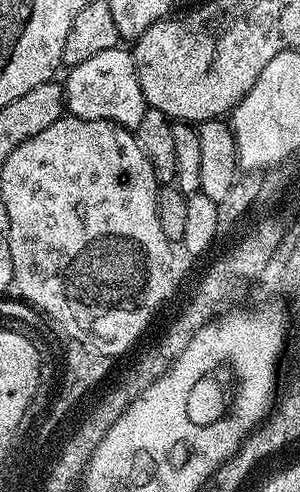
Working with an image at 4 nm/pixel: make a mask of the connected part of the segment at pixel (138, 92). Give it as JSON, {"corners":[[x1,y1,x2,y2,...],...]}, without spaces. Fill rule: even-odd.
{"corners":[[127,47,102,50,102,54,94,54,94,58,86,58,86,62,68,68,66,74,68,77,63,77,62,83,67,115,83,120,108,120,129,130,136,129,138,122,142,122,146,105,142,86,138,86,134,58]]}

